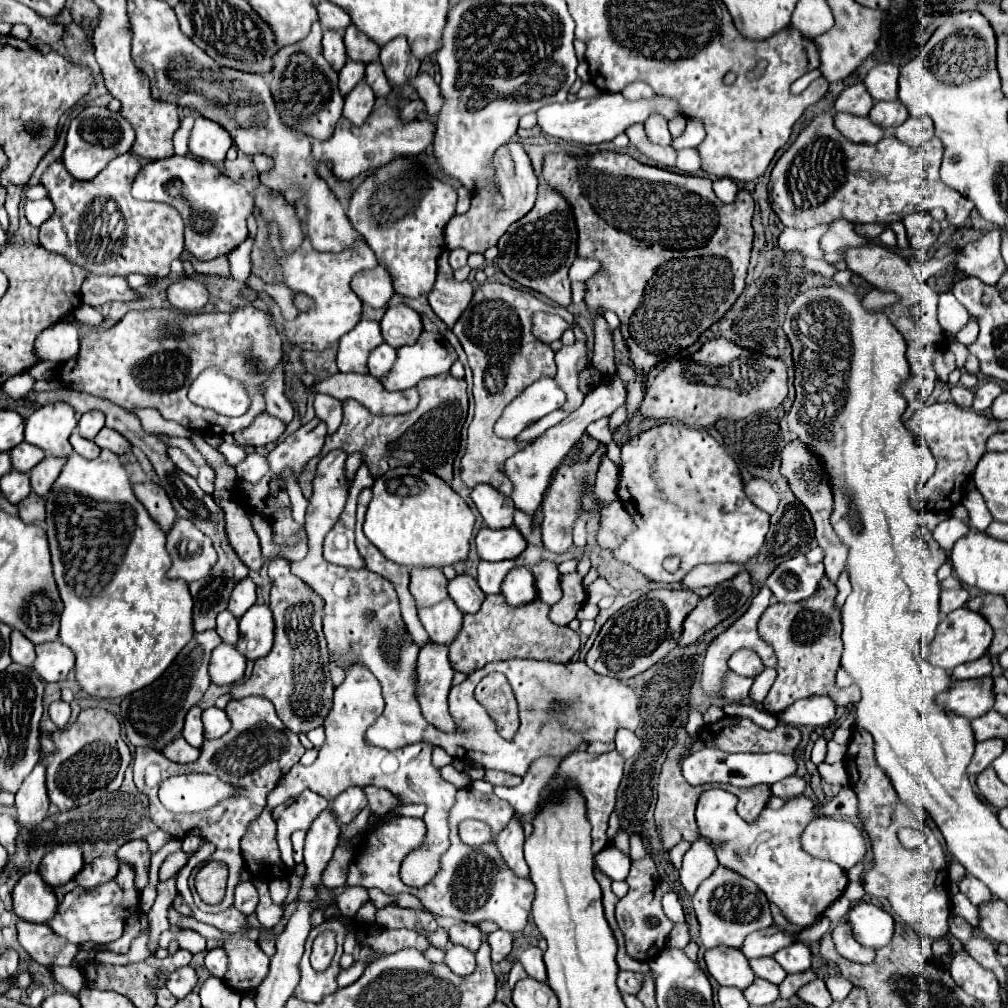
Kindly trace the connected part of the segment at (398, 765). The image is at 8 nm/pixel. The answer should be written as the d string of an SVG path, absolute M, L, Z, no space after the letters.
M350 662L344 666L346 678L334 690L334 706L324 720L326 730L326 744L320 748L318 758L312 766L296 764L288 776L284 776L284 784L276 788L276 792L268 794L268 808L274 810L278 804L284 804L288 798L296 798L302 790L310 788L318 792L328 802L332 802L340 792L346 792L352 786L378 786L390 790L402 804L426 804L428 810L424 814L426 824L426 838L424 844L412 850L404 862L400 876L402 881L411 887L420 888L438 874L440 854L444 854L450 846L448 840L448 808L452 808L456 800L456 790L450 782L446 782L440 770L432 764L432 750L434 746L426 740L408 744L398 750L382 750L382 748L368 748L364 744L366 728L380 716L382 712L382 692L376 676L364 666Z

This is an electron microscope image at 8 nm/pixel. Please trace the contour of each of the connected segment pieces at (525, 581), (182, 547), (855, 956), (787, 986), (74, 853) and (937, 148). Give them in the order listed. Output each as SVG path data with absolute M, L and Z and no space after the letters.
M524 566L512 568L502 582L502 594L506 598L506 604L510 606L522 606L532 602L536 598L532 572Z
M178 518L166 538L166 550L172 556L172 568L168 570L170 578L180 578L190 584L208 576L216 566L218 554L212 546L212 540L190 520Z
M840 922L836 924L834 932L832 932L832 938L834 938L834 944L836 944L836 950L840 956L844 956L846 960L850 962L858 962L858 964L870 964L874 960L874 952L860 946L854 936L852 936L852 930L848 928L848 922Z
M806 970L806 972L798 972L798 974L788 974L784 978L784 982L778 986L780 988L780 998L790 998L798 992L798 988L806 986L808 982L812 982L816 978L816 974L812 970Z
M64 844L56 846L42 858L38 872L46 884L62 886L70 882L82 870L82 866L84 866L82 848L76 844Z
M818 114L780 156L770 174L770 200L794 218L782 218L790 228L812 228L844 218L852 224L892 224L918 210L944 208L952 226L964 226L974 204L940 178L944 144L934 136L924 146L910 148L896 136L878 144L854 144L834 126L834 114Z

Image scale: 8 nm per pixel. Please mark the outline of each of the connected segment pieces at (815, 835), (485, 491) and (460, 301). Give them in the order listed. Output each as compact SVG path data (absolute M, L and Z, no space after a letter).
M818 816L814 824L804 830L802 848L816 858L836 862L844 870L864 862L866 856L862 832L852 822L828 816Z
M478 484L474 486L472 494L470 494L474 506L478 508L478 512L484 518L484 524L488 528L510 528L512 520L514 520L514 502L508 500L506 496L500 496L500 492L496 492L496 488L488 486L488 484Z
M448 250L442 252L438 258L438 276L432 292L428 294L428 302L434 310L434 314L452 328L460 314L466 310L470 298L472 298L472 284L468 280L458 282L452 274L452 268L448 264Z

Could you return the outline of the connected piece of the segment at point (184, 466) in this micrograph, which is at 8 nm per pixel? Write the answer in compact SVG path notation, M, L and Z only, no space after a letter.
M170 448L168 450L168 456L174 460L174 464L180 468L180 470L184 470L184 472L188 472L190 476L198 476L198 466L182 452L182 450L178 450L178 448Z

